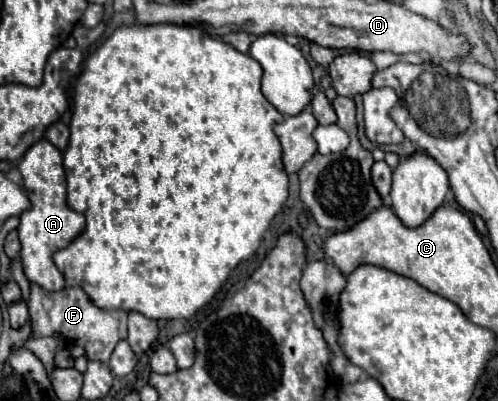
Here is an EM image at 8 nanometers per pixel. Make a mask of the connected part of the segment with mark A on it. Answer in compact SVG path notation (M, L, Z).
M42 139L24 153L18 161L18 171L24 179L24 191L32 203L28 211L20 215L18 237L22 243L20 261L24 267L24 275L30 283L40 285L46 291L60 291L64 289L64 275L54 265L52 255L58 249L68 247L86 227L86 219L82 213L76 213L66 203L66 177L64 177L64 163L62 153L48 141Z

